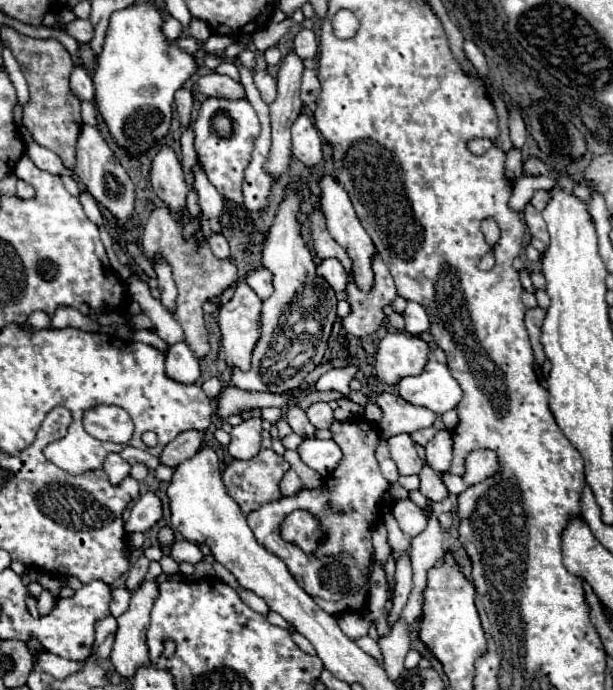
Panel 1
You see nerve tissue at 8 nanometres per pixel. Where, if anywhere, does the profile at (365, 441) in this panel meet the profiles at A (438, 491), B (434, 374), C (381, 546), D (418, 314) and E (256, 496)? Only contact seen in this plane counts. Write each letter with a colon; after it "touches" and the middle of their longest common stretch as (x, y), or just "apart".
A: apart
B: apart
C: touches (371, 539)
D: apart
E: touches (263, 504)

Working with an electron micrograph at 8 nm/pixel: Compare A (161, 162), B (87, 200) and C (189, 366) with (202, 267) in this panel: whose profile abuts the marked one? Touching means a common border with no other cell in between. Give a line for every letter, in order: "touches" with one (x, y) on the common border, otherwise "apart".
A: touches (173, 212)
B: apart
C: touches (191, 349)

